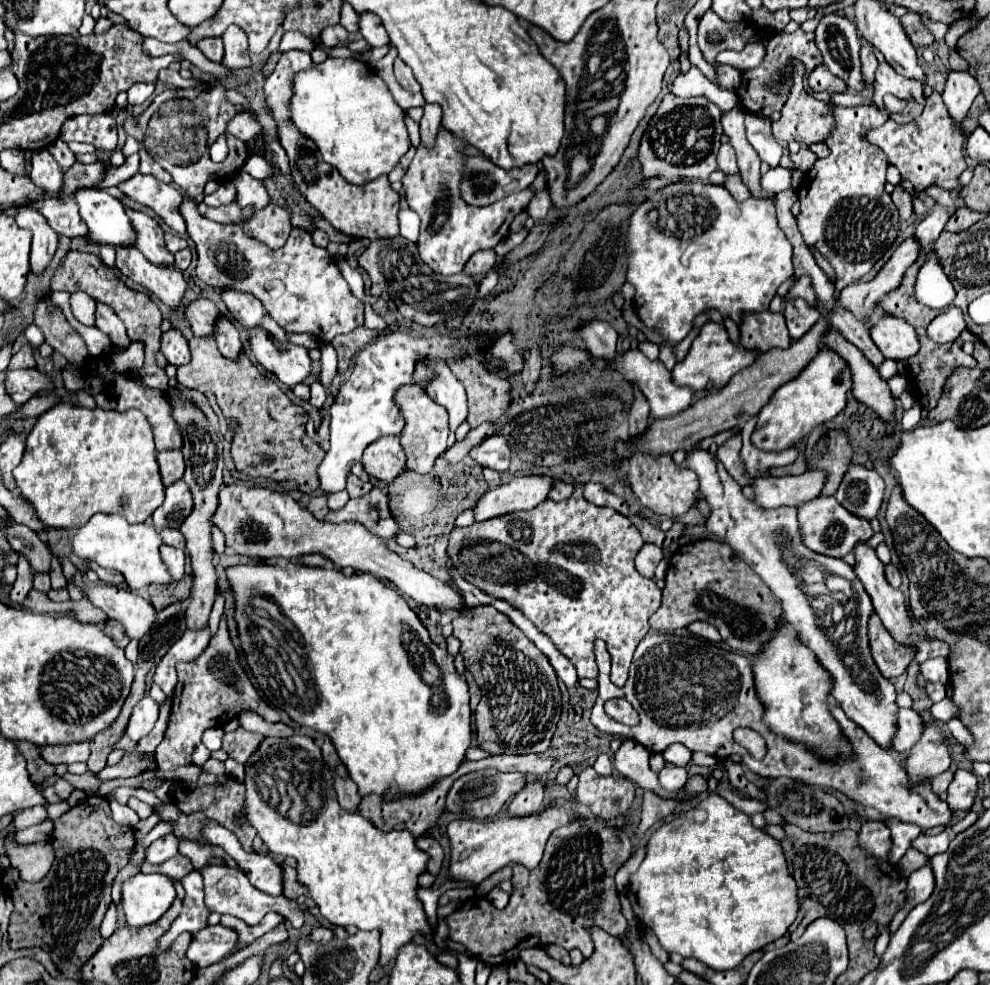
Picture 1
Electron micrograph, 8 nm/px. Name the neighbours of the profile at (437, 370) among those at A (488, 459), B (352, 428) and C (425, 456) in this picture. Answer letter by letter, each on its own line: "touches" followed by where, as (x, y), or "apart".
A: apart
B: touches (424, 358)
C: touches (435, 401)

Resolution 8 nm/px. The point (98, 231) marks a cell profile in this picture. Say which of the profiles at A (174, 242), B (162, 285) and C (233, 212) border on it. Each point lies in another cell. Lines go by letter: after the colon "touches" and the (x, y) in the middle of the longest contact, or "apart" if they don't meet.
A: apart
B: touches (124, 244)
C: apart

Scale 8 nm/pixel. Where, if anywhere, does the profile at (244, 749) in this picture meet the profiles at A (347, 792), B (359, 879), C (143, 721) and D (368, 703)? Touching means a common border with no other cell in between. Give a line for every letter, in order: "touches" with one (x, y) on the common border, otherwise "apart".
A: apart
B: touches (254, 750)
C: apart
D: apart

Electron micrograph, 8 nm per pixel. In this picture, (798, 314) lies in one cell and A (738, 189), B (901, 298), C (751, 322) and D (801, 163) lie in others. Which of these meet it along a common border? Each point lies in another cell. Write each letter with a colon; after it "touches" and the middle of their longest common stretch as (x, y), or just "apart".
A: apart
B: apart
C: touches (786, 325)
D: apart

